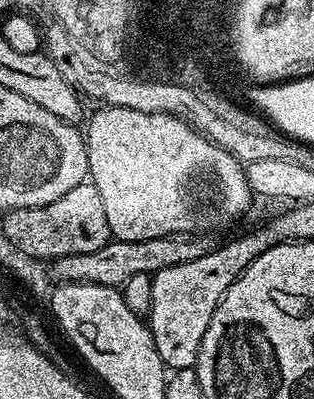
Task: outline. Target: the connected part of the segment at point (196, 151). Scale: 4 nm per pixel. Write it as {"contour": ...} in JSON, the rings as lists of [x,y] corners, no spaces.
{"contour":[[[106,106],[97,109],[92,119],[89,117],[88,130],[86,129],[86,145],[88,147],[88,178],[93,186],[98,188],[102,195],[102,205],[106,207],[106,224],[110,224],[112,238],[121,242],[137,242],[150,240],[158,236],[171,234],[191,234],[193,236],[208,236],[211,230],[224,230],[232,226],[252,206],[254,195],[250,184],[244,175],[244,166],[230,152],[226,152],[218,144],[214,144],[205,134],[199,134],[193,126],[187,126],[169,114],[155,114],[154,112],[134,112],[134,108],[114,108]]]}

